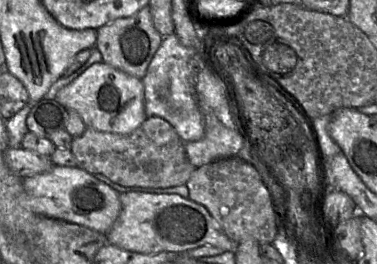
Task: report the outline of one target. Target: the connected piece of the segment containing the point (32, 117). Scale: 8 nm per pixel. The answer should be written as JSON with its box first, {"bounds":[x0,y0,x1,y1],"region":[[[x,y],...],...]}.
{"bounds":[26,98,68,138],"region":[[[43,98],[32,103],[26,118],[28,131],[48,138],[52,133],[65,129],[68,113],[58,101]]]}

